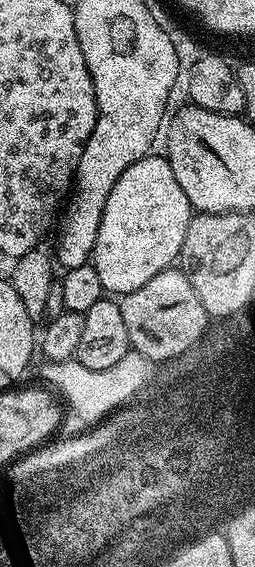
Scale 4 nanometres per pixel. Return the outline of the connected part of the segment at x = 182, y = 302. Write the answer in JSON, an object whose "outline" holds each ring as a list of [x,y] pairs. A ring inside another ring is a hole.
{"outline":[[[169,266],[154,274],[146,286],[123,293],[118,303],[122,319],[126,322],[131,351],[144,356],[149,362],[169,362],[181,359],[183,352],[191,353],[198,342],[200,329],[210,325],[209,314],[201,311],[198,294],[194,294],[194,286],[190,286],[190,278],[186,278],[186,274],[176,266]]]}

